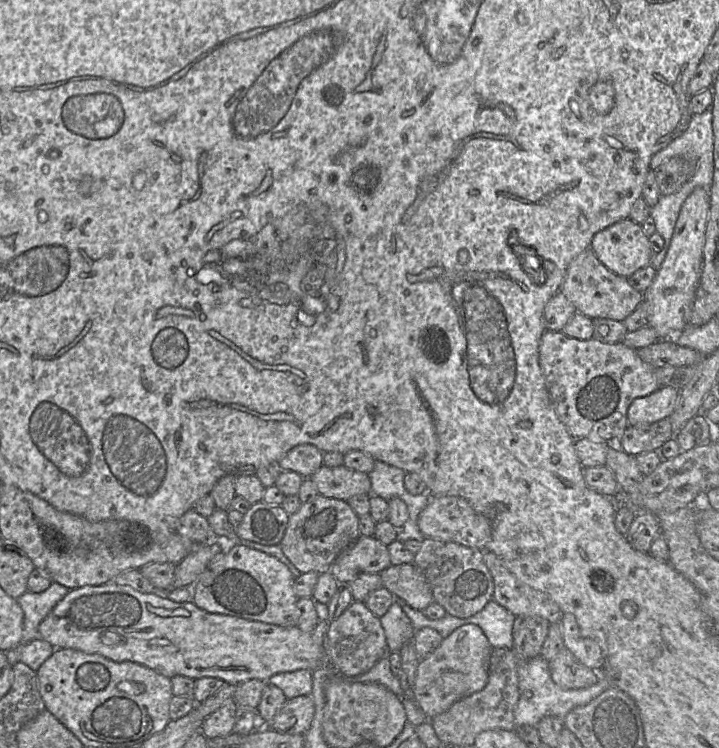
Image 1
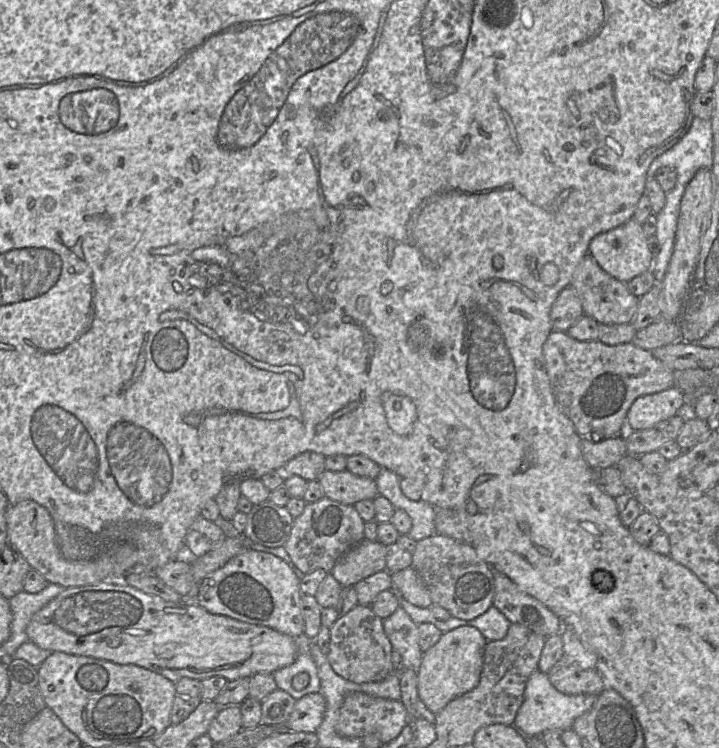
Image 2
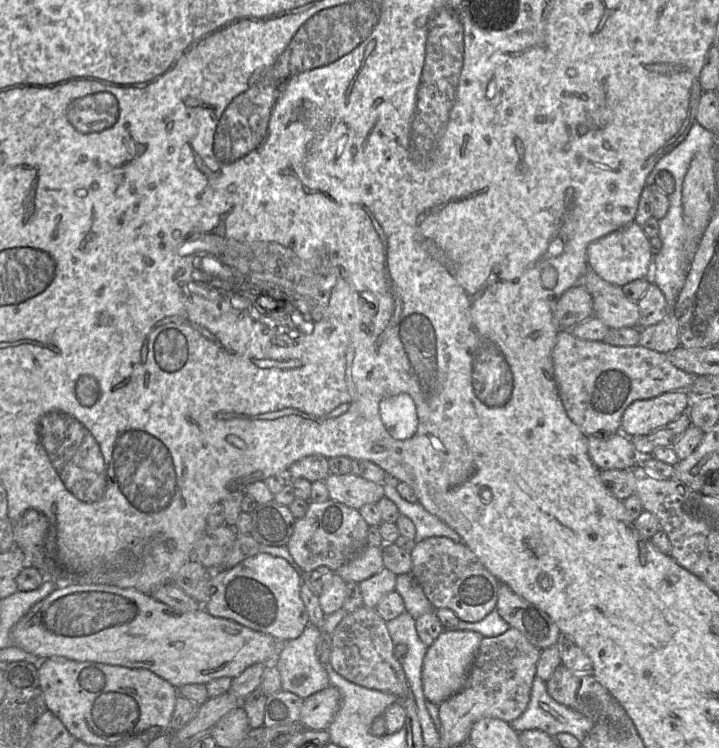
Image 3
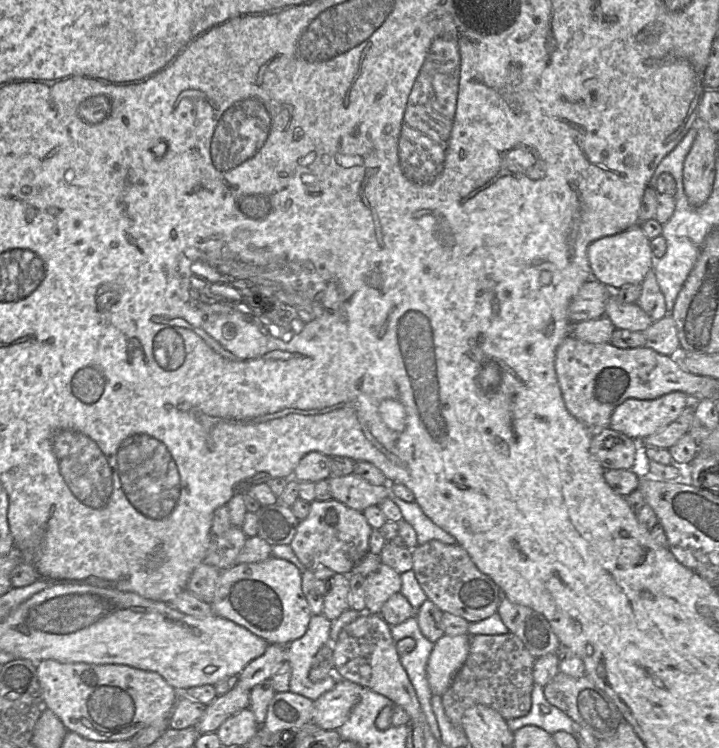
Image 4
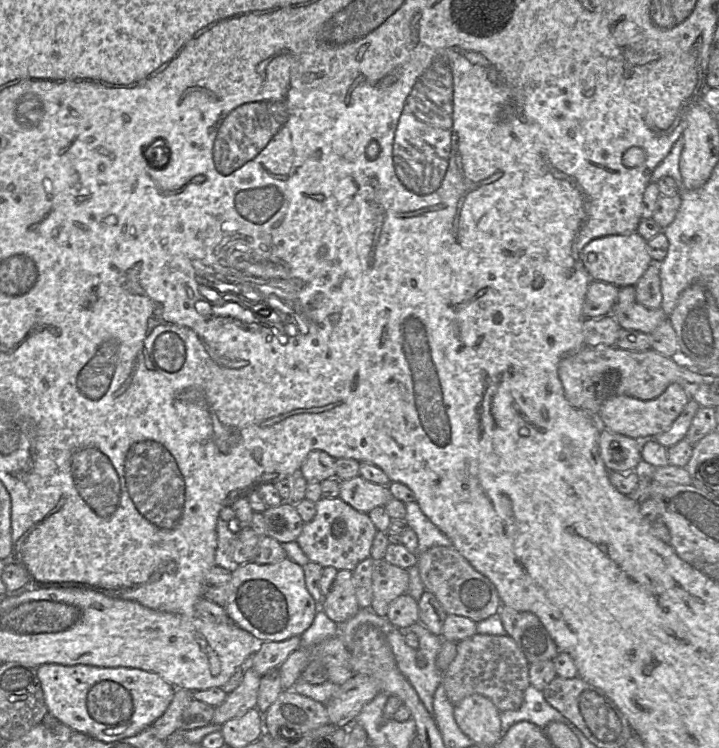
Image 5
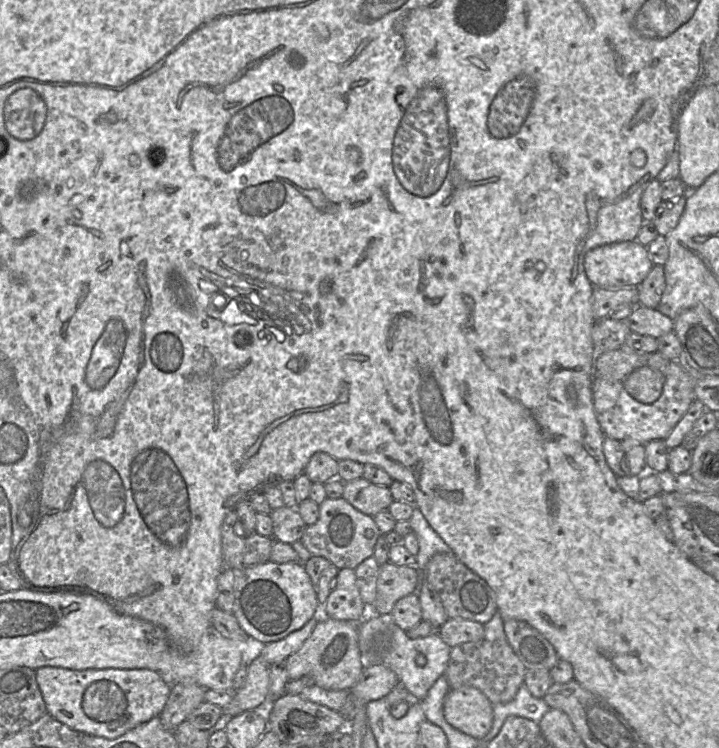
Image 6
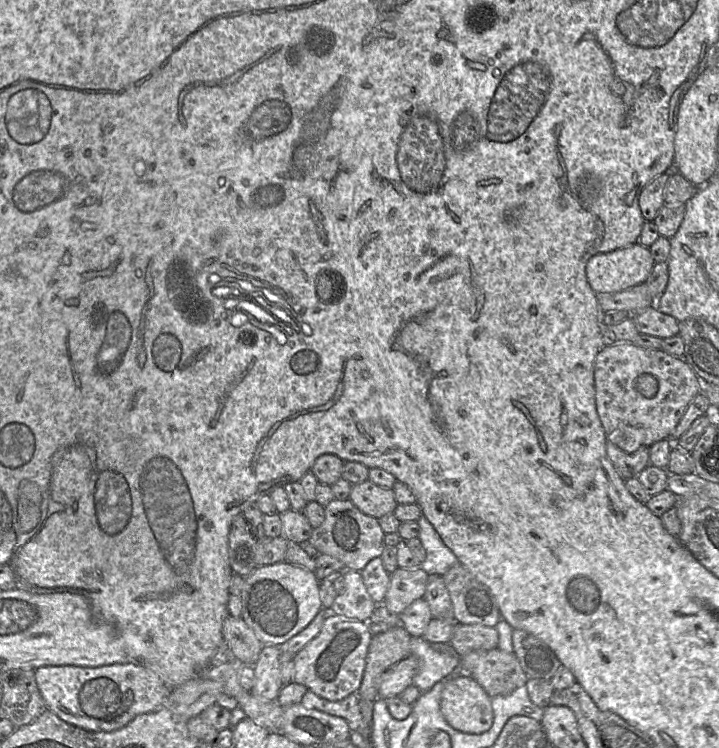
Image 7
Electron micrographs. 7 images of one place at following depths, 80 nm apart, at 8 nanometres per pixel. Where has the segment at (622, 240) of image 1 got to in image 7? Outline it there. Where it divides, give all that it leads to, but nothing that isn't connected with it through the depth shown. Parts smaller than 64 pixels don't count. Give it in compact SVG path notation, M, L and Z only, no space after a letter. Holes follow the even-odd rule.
M637 242L593 255L586 263L586 278L596 294L619 292L644 283L654 264L649 248Z

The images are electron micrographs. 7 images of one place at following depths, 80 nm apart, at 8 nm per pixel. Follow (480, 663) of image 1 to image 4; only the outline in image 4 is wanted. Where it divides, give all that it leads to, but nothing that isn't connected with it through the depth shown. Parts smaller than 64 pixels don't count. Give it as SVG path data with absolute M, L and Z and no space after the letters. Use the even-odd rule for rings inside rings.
M444 634L434 643L427 663L427 678L433 695L443 696L467 659L470 635Z

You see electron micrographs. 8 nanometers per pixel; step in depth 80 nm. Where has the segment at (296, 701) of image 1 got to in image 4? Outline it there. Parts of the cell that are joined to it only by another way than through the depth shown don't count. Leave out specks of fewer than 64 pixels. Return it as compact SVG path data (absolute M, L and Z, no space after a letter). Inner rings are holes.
M338 680L334 688L314 701L312 723L324 730L338 730L360 699L362 686Z

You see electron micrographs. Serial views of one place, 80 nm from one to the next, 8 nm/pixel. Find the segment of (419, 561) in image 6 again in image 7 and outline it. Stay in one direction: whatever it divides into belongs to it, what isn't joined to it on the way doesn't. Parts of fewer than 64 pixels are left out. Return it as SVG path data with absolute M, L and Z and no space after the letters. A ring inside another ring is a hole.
M423 514L417 521L420 532L418 538L426 551L426 558L420 567L428 574L445 574L459 563L453 552L443 543L441 537Z

